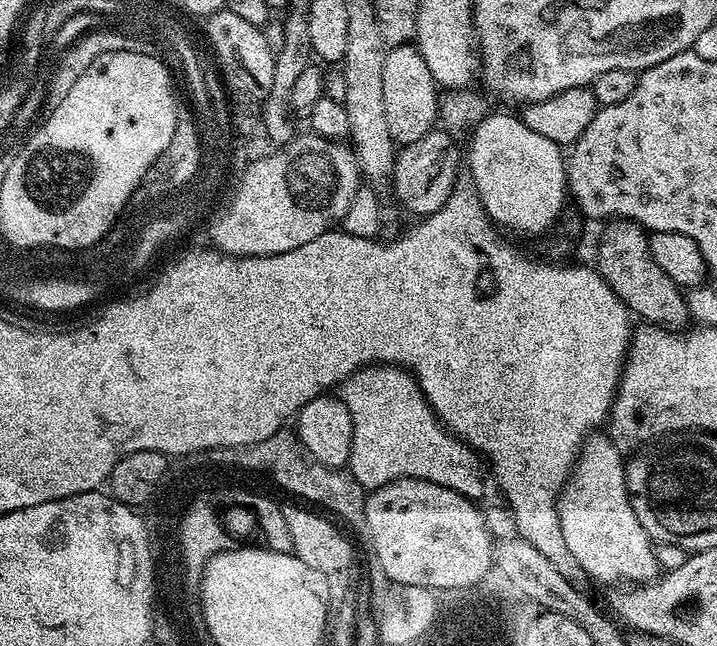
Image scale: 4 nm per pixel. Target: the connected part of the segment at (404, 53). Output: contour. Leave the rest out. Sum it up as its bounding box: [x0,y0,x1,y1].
[382,44,438,145]

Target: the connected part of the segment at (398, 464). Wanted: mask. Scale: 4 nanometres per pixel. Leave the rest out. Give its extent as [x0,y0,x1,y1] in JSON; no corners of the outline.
[338,364,486,502]

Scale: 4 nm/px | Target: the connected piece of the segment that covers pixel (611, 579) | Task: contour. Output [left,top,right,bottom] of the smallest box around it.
[557,434,661,586]

